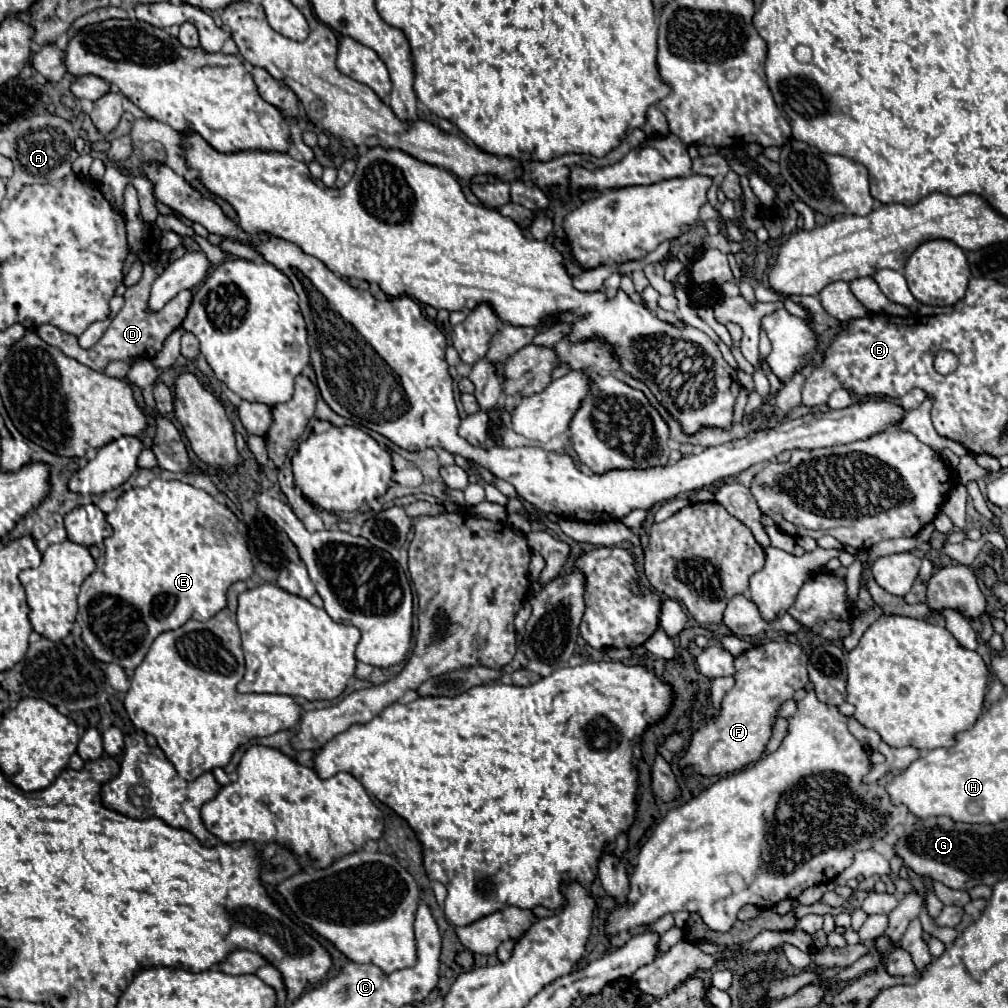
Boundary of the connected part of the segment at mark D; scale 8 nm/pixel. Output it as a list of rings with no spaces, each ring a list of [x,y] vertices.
[[[161,254],[159,256],[159,264],[157,266],[149,266],[145,264],[145,270],[143,270],[143,276],[141,280],[127,288],[125,290],[125,306],[121,308],[121,312],[111,320],[111,326],[107,328],[107,332],[101,336],[101,340],[89,348],[89,350],[83,350],[79,348],[77,344],[77,338],[71,336],[71,334],[65,334],[61,330],[57,330],[55,326],[49,326],[49,324],[43,324],[39,326],[35,332],[41,340],[45,340],[47,344],[51,346],[57,346],[63,354],[67,354],[69,358],[75,358],[77,362],[93,368],[93,370],[103,370],[111,360],[123,360],[123,358],[133,358],[133,356],[153,356],[155,352],[161,350],[163,346],[163,340],[171,334],[171,330],[175,330],[177,326],[181,326],[185,314],[187,314],[187,308],[191,304],[191,292],[189,290],[183,290],[179,292],[179,296],[175,296],[161,312],[157,314],[151,314],[147,312],[147,292],[151,290],[151,284],[153,280],[163,272],[163,268],[167,266],[167,254]]]

